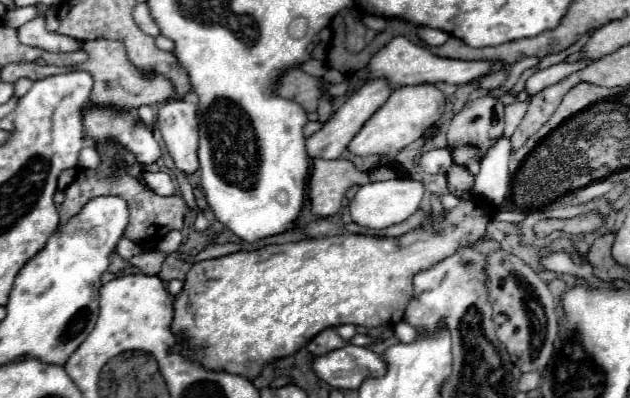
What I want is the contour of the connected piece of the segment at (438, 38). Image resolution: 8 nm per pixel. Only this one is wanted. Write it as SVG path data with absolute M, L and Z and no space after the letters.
M417 27L417 35L427 43L427 45L443 45L447 39L449 39L449 35L445 33L445 31L441 31L441 29L431 29L431 27Z

